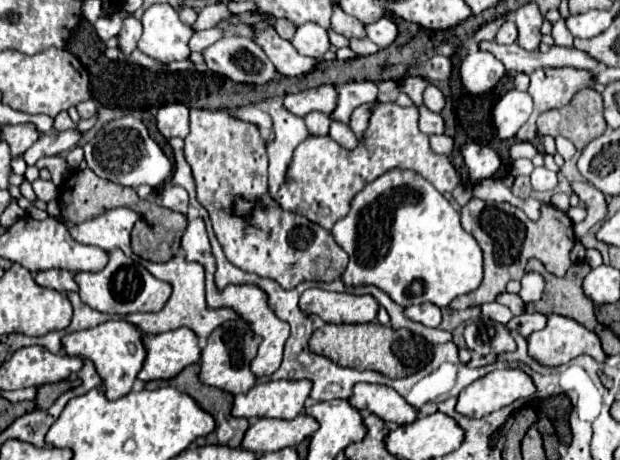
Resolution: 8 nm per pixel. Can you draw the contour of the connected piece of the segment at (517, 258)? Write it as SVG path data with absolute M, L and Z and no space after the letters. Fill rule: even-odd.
M470 198L470 202L462 208L460 218L462 228L476 238L484 252L484 280L480 288L452 300L452 304L448 306L452 310L464 310L470 306L494 302L496 294L506 290L508 280L522 280L524 266L530 258L538 258L554 276L564 276L572 266L570 262L570 250L574 246L572 220L550 204L542 204L540 220L532 222L520 208L508 202L484 202L480 198Z

